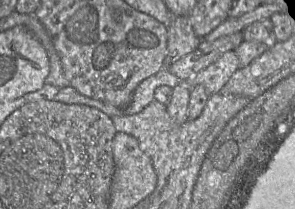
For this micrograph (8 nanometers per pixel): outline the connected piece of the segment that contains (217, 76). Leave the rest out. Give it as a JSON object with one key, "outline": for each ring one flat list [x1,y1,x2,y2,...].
{"outline":[[228,51,224,53,221,57,219,57,214,63,210,64,207,68,194,75,190,80,181,82,187,82,188,85,190,85,191,87,198,84,203,85,206,88,207,92,210,95,213,95,222,90,223,86,229,81,231,76,239,68,239,59,237,57,236,52]]}

